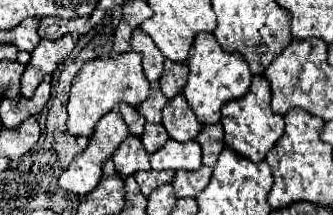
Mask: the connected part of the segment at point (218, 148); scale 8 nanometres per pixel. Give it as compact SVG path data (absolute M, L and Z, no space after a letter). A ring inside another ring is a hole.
M222 124L202 126L200 134L196 136L196 142L202 148L202 164L214 168L220 152L224 150L224 130L222 130Z

